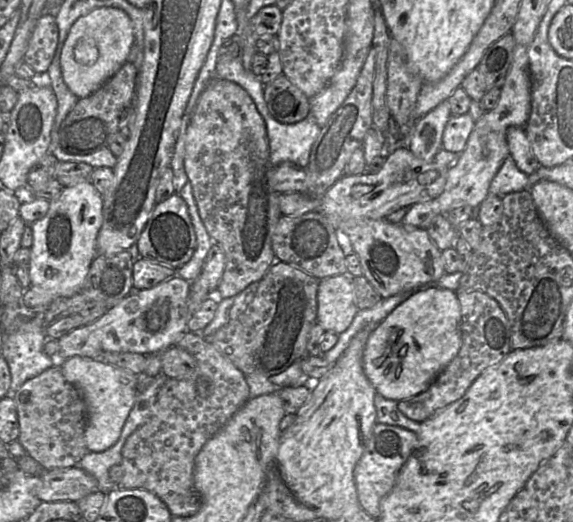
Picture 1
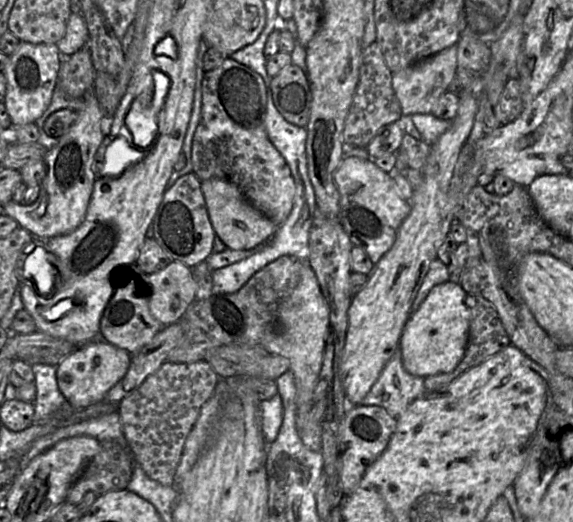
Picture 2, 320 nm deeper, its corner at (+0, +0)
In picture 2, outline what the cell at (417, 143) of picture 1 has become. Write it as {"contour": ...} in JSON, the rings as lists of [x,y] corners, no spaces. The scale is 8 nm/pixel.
{"contour":[[[454,45],[392,73],[392,88],[400,103],[402,115],[431,113],[439,97],[447,91],[455,78],[457,66],[457,46]]]}

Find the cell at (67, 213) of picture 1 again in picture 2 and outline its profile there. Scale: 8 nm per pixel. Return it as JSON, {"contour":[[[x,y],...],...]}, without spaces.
{"contour":[[[94,93],[85,98],[85,107],[77,112],[76,121],[59,138],[56,146],[44,156],[46,175],[36,201],[31,205],[12,201],[3,205],[4,215],[13,218],[20,227],[41,238],[51,238],[74,231],[86,215],[96,180],[93,171],[94,155],[104,138],[100,126],[104,113]]]}

